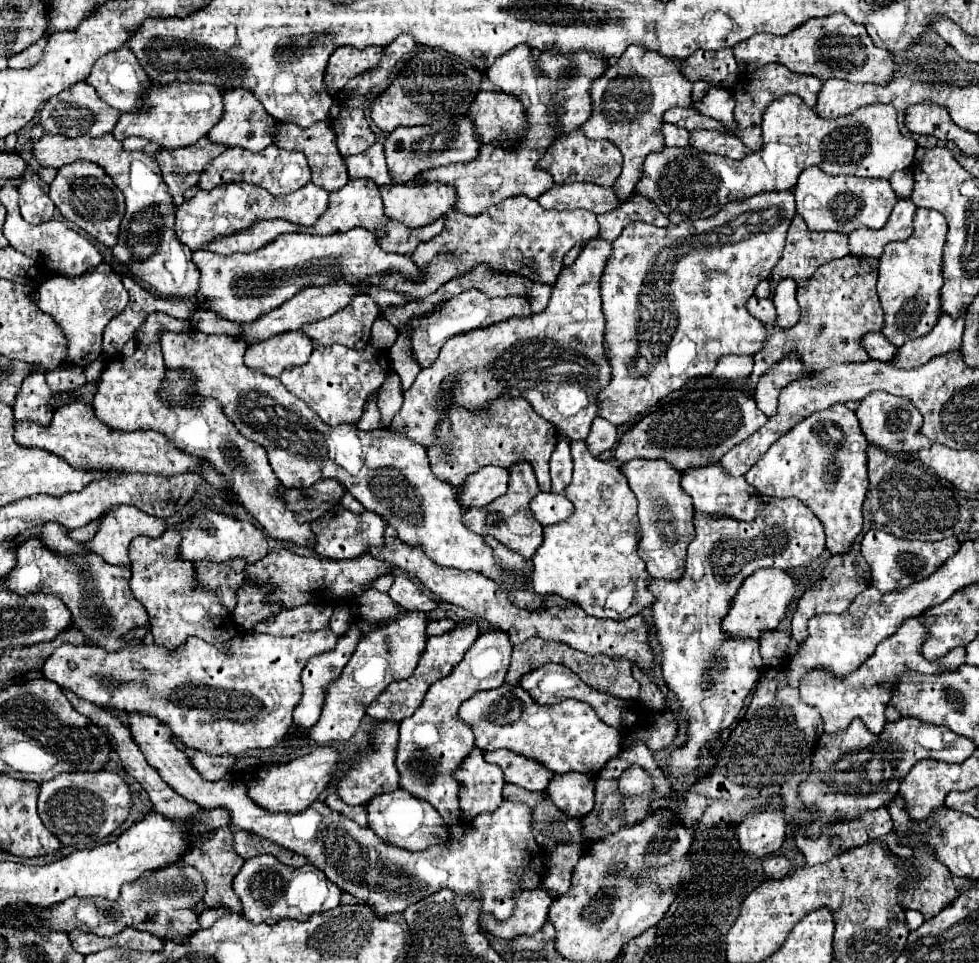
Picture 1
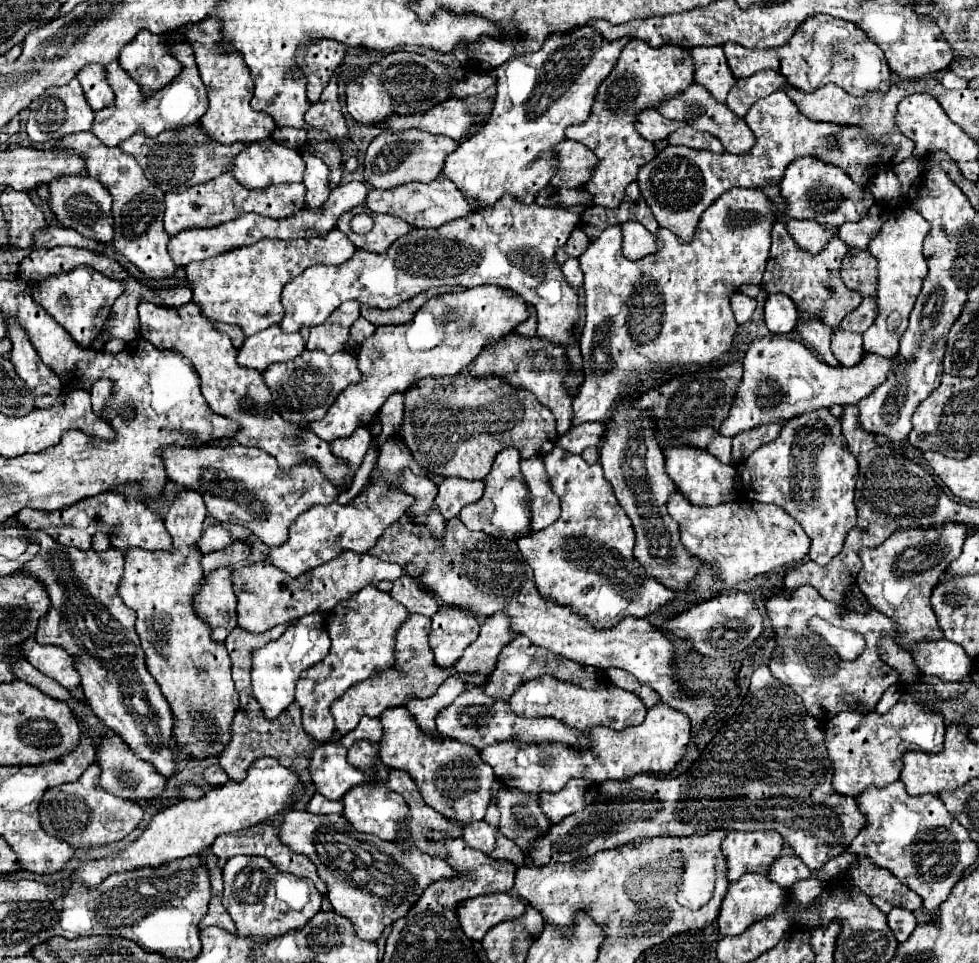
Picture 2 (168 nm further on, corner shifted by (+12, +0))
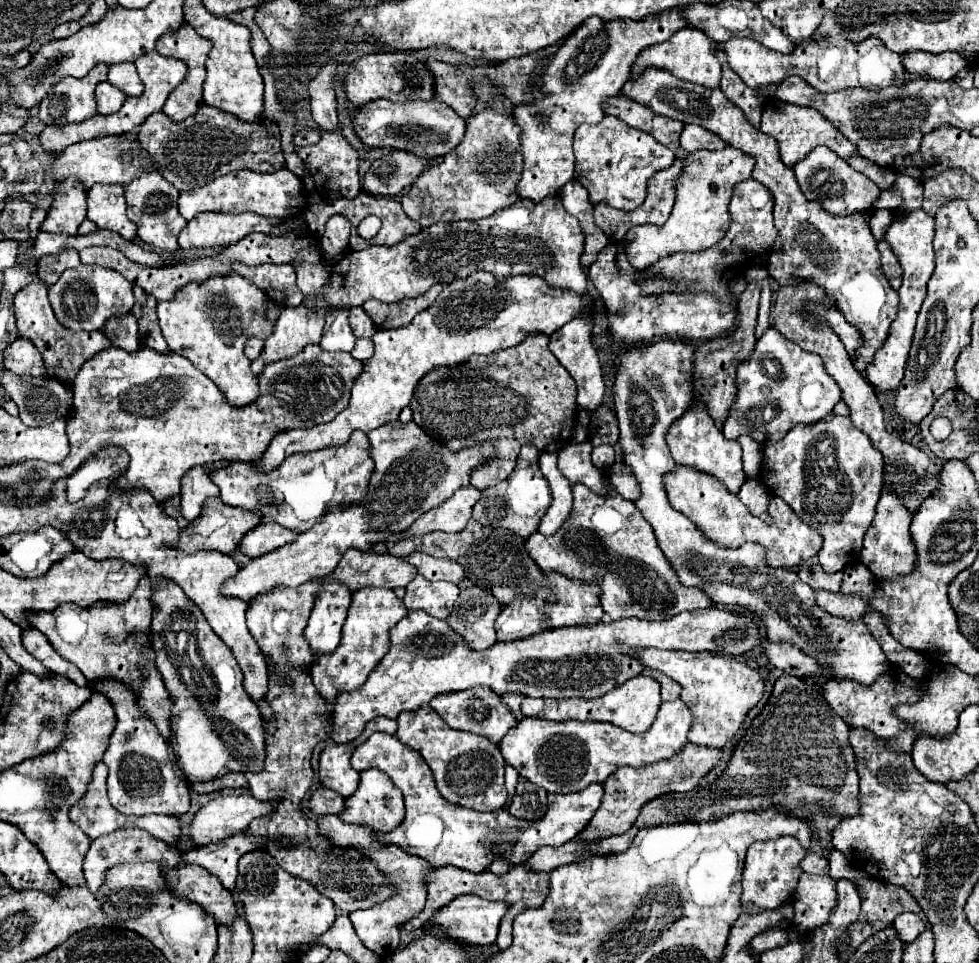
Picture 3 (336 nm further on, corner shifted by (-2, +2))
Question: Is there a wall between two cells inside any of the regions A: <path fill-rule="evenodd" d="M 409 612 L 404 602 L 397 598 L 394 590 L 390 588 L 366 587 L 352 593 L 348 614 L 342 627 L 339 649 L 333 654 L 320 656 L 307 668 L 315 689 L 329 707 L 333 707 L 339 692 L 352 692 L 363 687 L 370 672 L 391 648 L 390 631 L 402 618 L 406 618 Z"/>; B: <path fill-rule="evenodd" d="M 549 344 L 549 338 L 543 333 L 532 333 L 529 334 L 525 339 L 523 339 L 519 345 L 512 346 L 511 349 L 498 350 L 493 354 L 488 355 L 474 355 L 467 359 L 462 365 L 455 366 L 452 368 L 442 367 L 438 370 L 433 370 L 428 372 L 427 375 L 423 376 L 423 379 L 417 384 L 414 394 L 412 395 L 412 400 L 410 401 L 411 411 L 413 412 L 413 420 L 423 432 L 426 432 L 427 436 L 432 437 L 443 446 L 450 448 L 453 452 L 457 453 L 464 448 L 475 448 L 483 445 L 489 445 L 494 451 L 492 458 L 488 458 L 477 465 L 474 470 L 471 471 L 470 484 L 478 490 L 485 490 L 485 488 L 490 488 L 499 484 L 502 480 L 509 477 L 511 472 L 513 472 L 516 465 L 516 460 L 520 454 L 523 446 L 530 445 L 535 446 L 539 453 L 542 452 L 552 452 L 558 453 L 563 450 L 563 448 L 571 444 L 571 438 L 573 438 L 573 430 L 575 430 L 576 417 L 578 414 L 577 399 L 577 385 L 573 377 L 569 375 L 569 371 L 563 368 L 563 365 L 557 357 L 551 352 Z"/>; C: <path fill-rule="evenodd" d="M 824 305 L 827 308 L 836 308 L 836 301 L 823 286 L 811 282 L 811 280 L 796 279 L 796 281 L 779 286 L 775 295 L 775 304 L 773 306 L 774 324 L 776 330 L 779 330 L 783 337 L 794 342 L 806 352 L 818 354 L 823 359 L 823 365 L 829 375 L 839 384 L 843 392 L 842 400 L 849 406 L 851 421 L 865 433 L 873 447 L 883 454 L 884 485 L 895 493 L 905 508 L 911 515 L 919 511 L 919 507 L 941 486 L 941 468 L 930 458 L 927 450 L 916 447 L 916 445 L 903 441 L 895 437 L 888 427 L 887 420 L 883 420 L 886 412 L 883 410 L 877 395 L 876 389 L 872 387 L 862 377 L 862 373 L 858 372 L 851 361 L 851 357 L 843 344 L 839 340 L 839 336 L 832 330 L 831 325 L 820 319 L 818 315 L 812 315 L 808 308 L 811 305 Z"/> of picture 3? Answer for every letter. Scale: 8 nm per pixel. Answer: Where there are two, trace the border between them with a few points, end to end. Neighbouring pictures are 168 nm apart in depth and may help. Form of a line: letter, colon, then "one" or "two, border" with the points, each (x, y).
A: one
B: one
C: one

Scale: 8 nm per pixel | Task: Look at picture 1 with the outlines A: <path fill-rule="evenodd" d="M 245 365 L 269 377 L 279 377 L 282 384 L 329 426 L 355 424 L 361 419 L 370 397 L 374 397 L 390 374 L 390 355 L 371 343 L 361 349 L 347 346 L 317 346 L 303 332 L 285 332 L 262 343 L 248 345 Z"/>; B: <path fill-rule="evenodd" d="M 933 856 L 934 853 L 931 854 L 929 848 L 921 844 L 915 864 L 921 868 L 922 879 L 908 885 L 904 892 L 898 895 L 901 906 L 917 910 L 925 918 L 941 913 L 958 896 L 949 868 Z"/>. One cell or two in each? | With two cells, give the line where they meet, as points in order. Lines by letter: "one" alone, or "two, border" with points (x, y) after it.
A: two, border (314, 348), (304, 363), (287, 368), (277, 376)
B: one

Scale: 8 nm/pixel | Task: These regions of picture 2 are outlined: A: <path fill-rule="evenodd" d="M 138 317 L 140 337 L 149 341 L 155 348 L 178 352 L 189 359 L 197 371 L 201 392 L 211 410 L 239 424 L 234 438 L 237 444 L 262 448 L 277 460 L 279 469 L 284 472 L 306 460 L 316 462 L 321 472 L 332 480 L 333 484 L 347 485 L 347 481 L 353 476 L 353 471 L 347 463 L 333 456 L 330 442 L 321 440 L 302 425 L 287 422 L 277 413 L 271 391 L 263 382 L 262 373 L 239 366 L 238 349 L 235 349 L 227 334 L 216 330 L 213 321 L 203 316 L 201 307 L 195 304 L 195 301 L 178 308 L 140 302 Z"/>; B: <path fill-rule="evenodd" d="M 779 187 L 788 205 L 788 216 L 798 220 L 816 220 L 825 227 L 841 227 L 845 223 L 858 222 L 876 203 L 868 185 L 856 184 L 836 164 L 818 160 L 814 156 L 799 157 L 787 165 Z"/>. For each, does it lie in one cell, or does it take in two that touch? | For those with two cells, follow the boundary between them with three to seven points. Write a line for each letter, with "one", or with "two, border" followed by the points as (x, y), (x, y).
A: one
B: one

